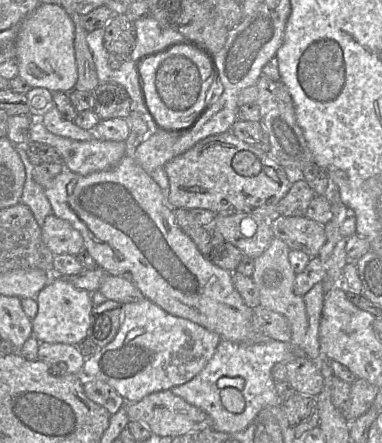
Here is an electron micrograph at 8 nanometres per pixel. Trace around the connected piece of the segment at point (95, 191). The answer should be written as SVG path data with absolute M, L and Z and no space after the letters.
M131 112L130 133L124 141L125 155L120 162L105 171L79 175L67 169L44 188L52 214L69 222L83 238L84 249L107 274L133 283L145 298L166 312L190 320L221 336L222 339L245 344L260 344L271 339L252 327L253 308L245 304L232 282L232 272L225 270L202 255L197 246L176 224L173 209L166 203L166 194L135 160L137 146L156 127L150 116Z

